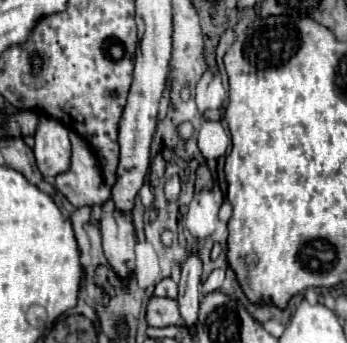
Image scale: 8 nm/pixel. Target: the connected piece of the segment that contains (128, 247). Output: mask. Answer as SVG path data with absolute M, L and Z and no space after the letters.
M116 208L104 210L100 218L104 254L118 276L130 276L134 272L134 226L130 214Z

